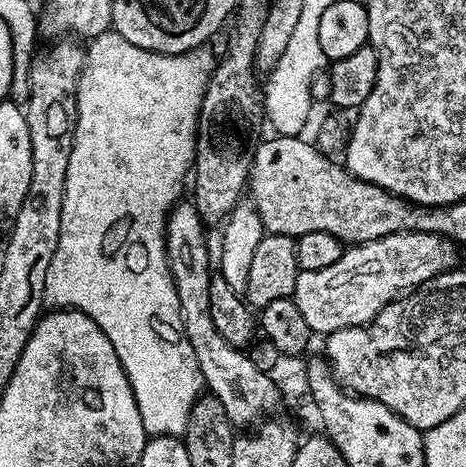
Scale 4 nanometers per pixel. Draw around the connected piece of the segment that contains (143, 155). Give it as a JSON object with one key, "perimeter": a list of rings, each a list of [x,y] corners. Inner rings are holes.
{"perimeter":[[[115,31],[103,33],[87,42],[84,70],[80,73],[76,92],[74,147],[70,151],[70,167],[66,167],[66,191],[62,199],[62,231],[58,239],[58,247],[54,251],[54,259],[50,259],[50,271],[46,271],[45,302],[58,309],[81,309],[83,313],[90,315],[90,319],[100,323],[110,343],[114,343],[114,351],[134,391],[134,399],[142,415],[144,431],[153,437],[180,437],[197,397],[201,396],[205,388],[198,360],[194,357],[194,350],[190,347],[186,331],[183,329],[178,291],[175,289],[171,268],[168,266],[165,226],[168,223],[169,213],[185,196],[183,193],[186,193],[186,178],[196,160],[196,127],[200,124],[202,99],[214,68],[214,57],[212,61],[211,55],[206,50],[207,48],[201,47],[192,50],[191,53],[155,53],[146,51],[142,47],[134,47],[134,43],[122,39],[122,35],[118,35]]]}

